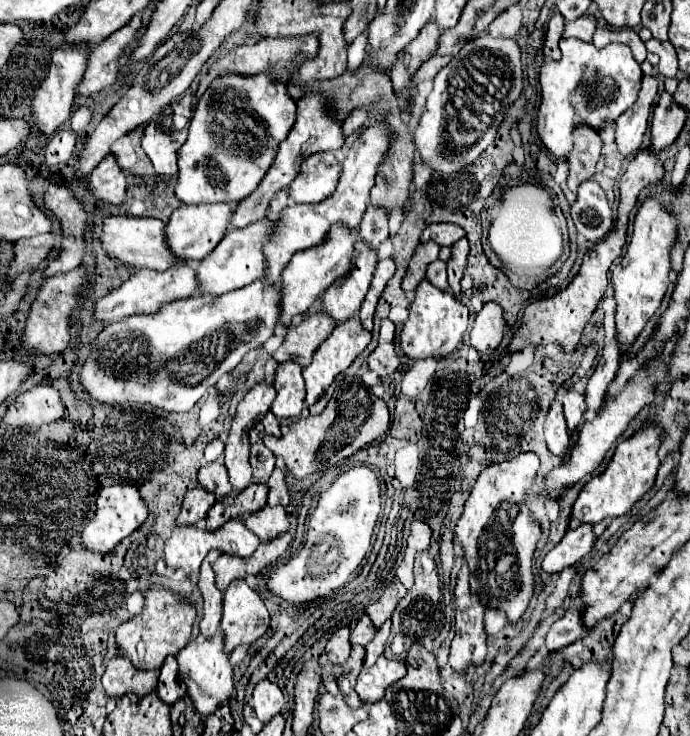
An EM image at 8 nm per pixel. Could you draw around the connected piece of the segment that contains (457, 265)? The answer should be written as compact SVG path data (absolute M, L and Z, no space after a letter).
M461 238L459 242L455 242L455 246L451 246L451 258L447 260L447 274L449 274L451 292L455 294L455 298L461 296L461 278L467 266L467 254L469 254L467 238Z

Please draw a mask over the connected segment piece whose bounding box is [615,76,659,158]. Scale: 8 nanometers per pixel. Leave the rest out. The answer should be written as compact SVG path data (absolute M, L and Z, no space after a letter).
M643 76L643 84L639 90L639 98L637 102L617 118L617 130L615 130L615 138L617 138L617 146L621 156L631 156L641 148L643 142L643 134L647 128L647 118L649 118L649 110L651 104L657 96L657 78L655 76Z

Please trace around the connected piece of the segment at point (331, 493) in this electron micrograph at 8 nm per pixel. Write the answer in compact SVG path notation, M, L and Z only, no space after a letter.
M355 466L341 474L329 490L321 492L319 504L309 518L307 542L301 552L287 564L269 572L269 590L287 602L303 604L341 588L367 556L379 514L381 484L375 472L367 466Z

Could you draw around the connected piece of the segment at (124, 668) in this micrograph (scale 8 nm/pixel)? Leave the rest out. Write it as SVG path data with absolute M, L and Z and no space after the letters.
M117 656L109 662L101 680L103 680L103 688L107 696L117 700L125 694L135 694L139 698L151 694L155 690L157 676L159 672L135 670L131 662L127 662L123 656Z

